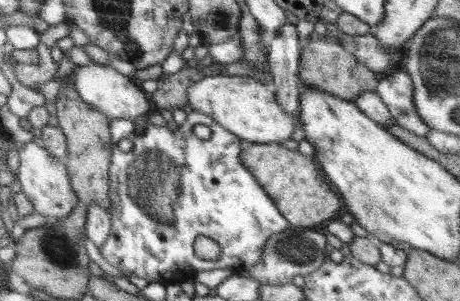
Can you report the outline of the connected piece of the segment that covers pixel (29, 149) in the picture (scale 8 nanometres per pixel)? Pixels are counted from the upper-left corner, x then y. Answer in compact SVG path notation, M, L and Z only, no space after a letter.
M38 140L25 142L20 149L19 167L17 172L17 180L19 180L23 194L33 204L33 208L39 214L50 219L61 219L71 213L75 204L78 203L79 197L75 196L72 184L69 184L69 176L67 176L67 168L53 158L53 154L49 152Z

